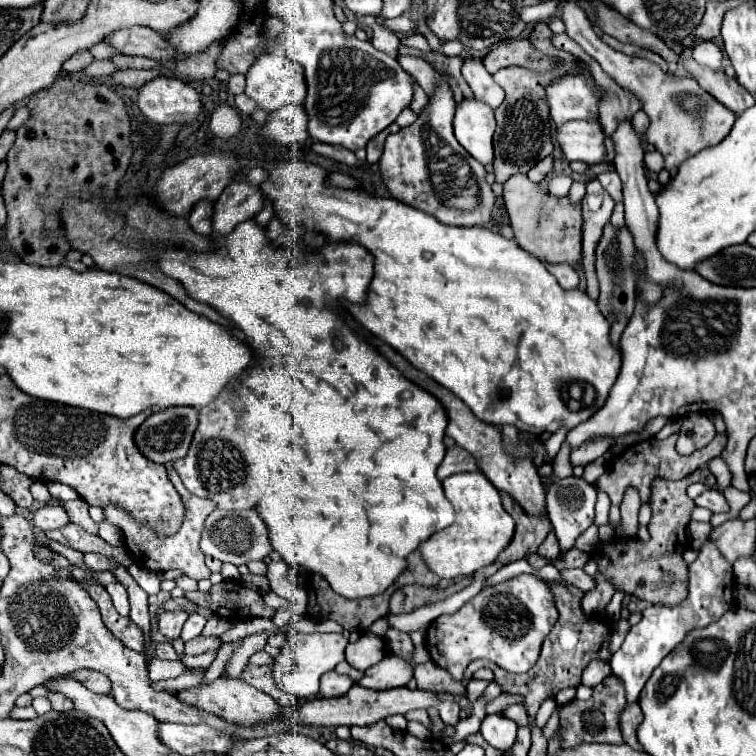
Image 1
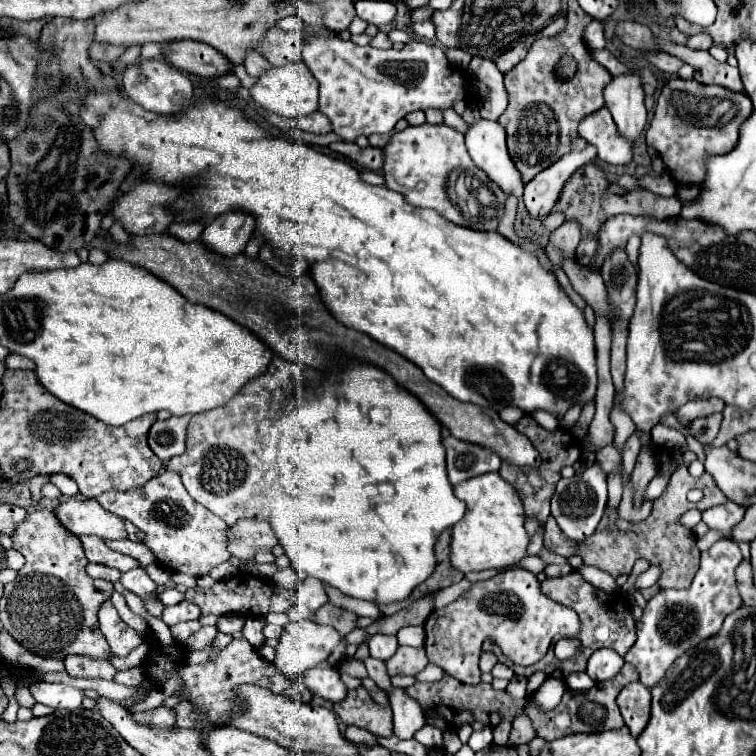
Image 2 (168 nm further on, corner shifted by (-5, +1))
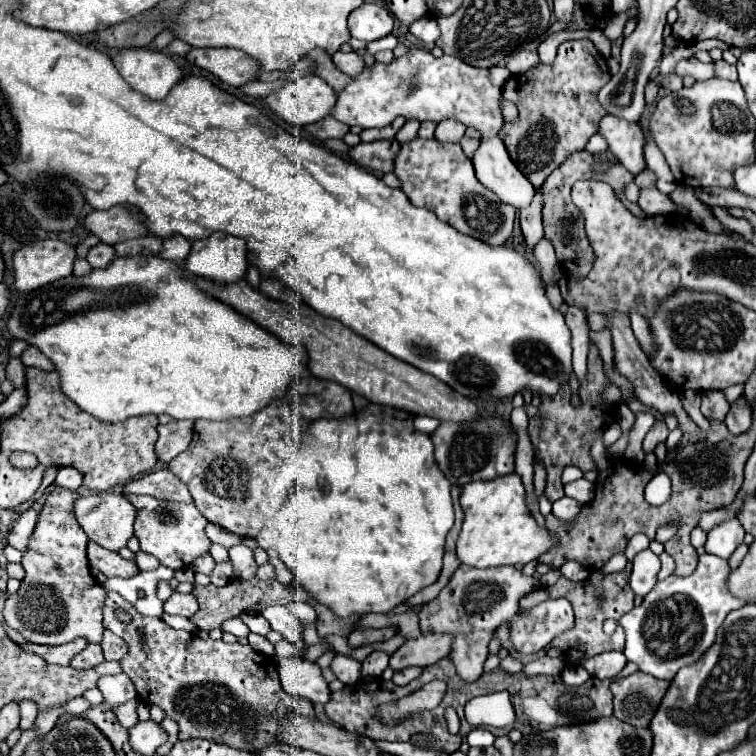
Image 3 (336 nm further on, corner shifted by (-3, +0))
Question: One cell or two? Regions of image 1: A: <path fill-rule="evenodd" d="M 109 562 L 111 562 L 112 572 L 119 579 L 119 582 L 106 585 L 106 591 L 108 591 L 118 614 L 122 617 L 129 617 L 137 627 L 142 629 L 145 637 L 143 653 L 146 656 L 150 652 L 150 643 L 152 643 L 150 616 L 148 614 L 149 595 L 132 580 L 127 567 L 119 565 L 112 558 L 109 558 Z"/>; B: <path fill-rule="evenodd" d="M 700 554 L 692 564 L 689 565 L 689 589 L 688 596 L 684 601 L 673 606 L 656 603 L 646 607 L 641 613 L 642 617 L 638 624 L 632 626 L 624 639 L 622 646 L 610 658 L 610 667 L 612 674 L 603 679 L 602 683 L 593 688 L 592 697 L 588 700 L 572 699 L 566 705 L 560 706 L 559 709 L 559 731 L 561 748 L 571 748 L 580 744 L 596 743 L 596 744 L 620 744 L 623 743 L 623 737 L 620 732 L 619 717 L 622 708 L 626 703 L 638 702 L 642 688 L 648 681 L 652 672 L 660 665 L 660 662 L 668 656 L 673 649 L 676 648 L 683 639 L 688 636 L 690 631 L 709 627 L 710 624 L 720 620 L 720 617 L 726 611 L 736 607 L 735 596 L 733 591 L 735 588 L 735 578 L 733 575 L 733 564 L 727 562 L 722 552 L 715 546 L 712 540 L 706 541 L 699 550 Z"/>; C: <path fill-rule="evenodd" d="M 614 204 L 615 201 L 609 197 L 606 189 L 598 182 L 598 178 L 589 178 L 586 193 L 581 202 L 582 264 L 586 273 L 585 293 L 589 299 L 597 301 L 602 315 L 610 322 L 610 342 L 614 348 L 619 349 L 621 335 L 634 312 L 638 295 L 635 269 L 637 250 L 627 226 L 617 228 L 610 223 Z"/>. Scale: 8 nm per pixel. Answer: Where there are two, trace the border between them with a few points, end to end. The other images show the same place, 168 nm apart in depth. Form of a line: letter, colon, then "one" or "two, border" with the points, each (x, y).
A: two, border (120, 581), (127, 593), (129, 616)
B: two, border (612, 674), (622, 682), (627, 701)
C: two, border (609, 222), (603, 227), (594, 252), (594, 269), (598, 279), (597, 300)

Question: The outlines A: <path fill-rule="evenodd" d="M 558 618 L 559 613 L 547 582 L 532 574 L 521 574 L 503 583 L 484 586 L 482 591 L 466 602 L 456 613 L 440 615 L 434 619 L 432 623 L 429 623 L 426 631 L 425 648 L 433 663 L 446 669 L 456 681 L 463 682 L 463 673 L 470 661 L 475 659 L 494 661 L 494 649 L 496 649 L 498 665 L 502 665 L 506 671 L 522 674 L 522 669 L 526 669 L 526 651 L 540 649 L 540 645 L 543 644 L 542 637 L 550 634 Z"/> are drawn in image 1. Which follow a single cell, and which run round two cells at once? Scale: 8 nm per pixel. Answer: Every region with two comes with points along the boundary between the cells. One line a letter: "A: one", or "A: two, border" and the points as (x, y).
A: one

